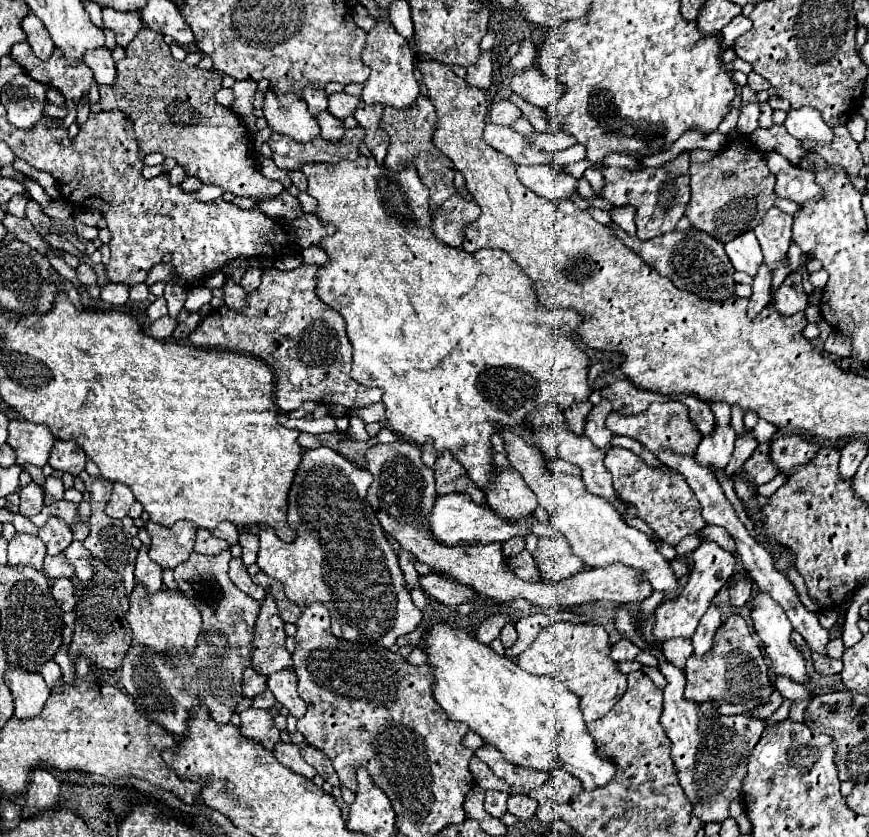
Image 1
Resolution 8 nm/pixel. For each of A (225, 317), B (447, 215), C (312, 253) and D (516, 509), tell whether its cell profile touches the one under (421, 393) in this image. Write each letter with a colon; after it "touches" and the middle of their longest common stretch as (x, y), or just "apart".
A: touches (347, 338)
B: touches (435, 235)
C: touches (325, 254)
D: touches (493, 478)

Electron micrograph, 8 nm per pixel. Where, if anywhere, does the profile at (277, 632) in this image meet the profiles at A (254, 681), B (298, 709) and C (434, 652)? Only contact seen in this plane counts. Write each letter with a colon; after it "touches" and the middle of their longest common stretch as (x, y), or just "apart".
A: touches (258, 670)
B: touches (280, 670)
C: apart

